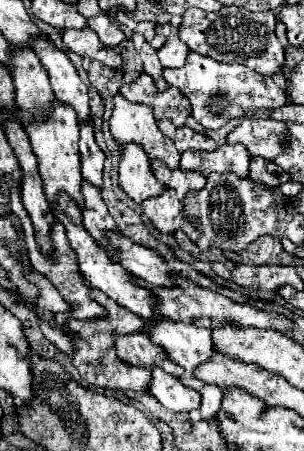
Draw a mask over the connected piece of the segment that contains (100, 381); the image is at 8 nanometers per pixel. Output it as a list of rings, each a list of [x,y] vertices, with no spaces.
[[[92,288],[92,298],[96,298],[96,302],[100,302],[106,310],[108,316],[102,320],[76,320],[76,318],[68,318],[66,320],[66,328],[68,328],[68,336],[74,342],[74,354],[72,354],[72,364],[76,366],[76,370],[80,372],[80,376],[94,386],[106,388],[106,390],[136,390],[136,392],[148,392],[150,386],[150,378],[152,372],[148,368],[132,368],[128,364],[124,364],[122,360],[118,360],[116,356],[116,348],[114,342],[118,336],[124,334],[134,334],[138,330],[144,328],[144,320],[132,312],[128,312],[126,308],[122,308],[120,304],[116,304],[114,300],[110,300],[108,296],[104,296],[102,292],[96,292]]]

